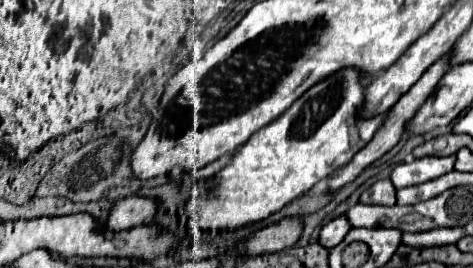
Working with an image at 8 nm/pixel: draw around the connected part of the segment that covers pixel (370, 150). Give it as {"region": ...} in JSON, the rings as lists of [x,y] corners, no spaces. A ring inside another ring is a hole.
{"region":[[[446,53],[444,57],[440,57],[434,65],[430,65],[428,67],[428,71],[418,79],[418,83],[414,83],[412,85],[412,89],[408,91],[408,93],[404,93],[402,97],[400,97],[400,101],[392,107],[392,111],[388,113],[388,117],[386,117],[386,121],[382,123],[382,127],[376,131],[376,135],[372,137],[372,141],[336,175],[336,177],[332,177],[330,179],[330,189],[332,191],[336,191],[336,189],[340,189],[340,187],[344,187],[346,183],[350,183],[350,181],[354,181],[356,179],[356,175],[362,171],[362,169],[366,169],[372,161],[376,161],[376,159],[380,159],[386,151],[390,151],[398,141],[400,141],[400,137],[404,135],[404,131],[406,131],[406,125],[410,123],[410,119],[418,113],[418,109],[424,105],[424,101],[428,99],[428,95],[432,95],[432,91],[436,89],[436,85],[438,85],[438,81],[444,77],[444,73],[450,69],[450,65],[448,65],[448,59],[450,59],[452,55],[450,53]]]}

